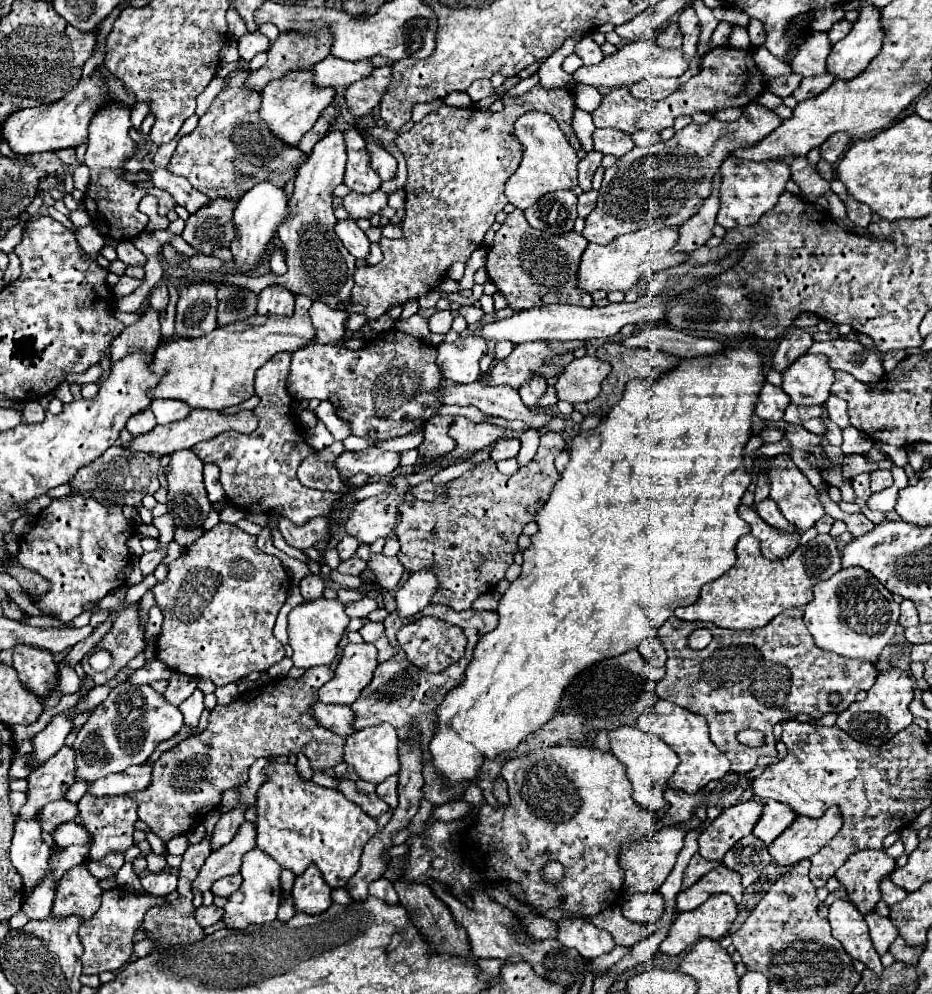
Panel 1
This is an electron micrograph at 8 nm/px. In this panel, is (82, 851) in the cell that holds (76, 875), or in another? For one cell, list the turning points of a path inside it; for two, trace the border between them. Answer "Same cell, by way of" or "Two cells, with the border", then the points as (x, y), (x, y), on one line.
Two cells, with the border (56, 891), (59, 888), (59, 880), (67, 873), (71, 866), (86, 863)

